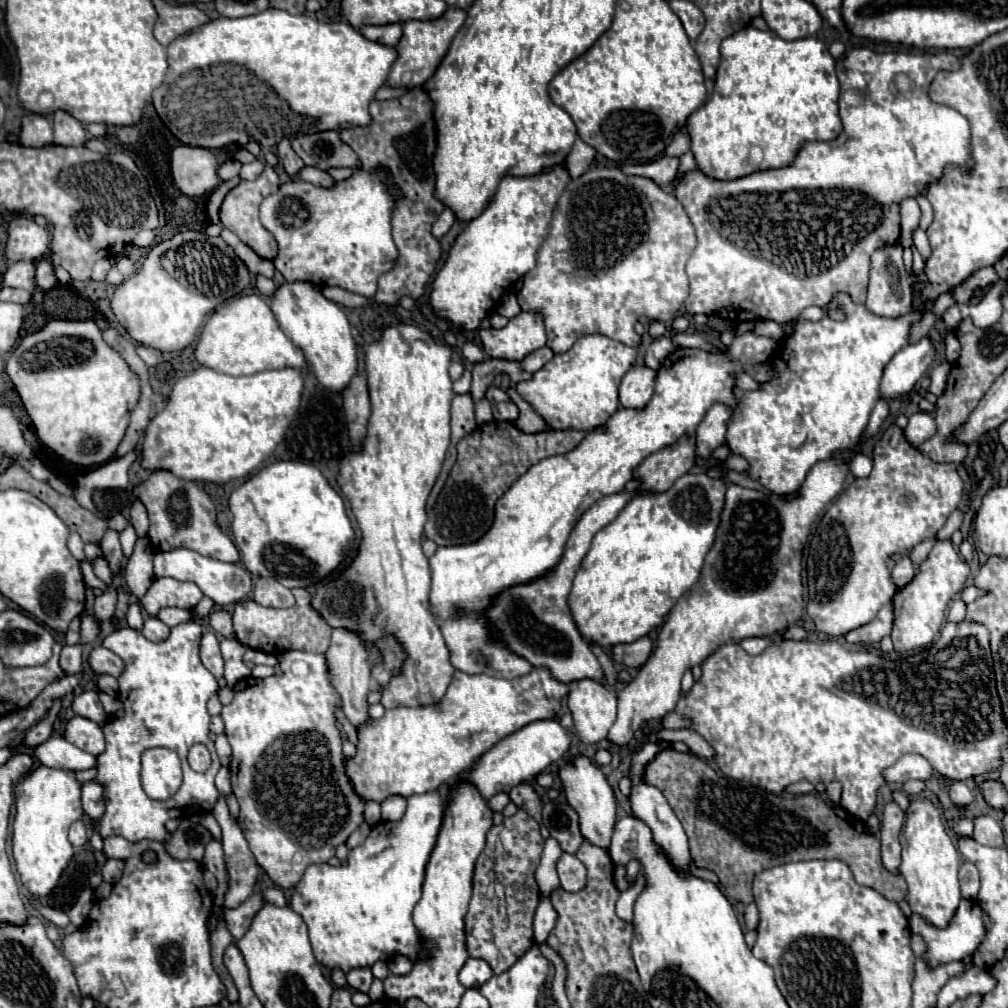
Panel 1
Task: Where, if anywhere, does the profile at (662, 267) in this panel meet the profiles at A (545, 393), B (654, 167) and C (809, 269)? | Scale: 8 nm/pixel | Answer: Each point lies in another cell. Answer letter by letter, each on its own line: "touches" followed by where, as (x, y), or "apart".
A: touches (598, 334)
B: touches (640, 176)
C: touches (692, 251)

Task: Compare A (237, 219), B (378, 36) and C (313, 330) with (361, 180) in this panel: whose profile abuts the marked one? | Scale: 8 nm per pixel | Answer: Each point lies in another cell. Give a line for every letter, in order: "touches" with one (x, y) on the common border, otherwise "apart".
A: touches (264, 226)
B: apart
C: touches (304, 280)

